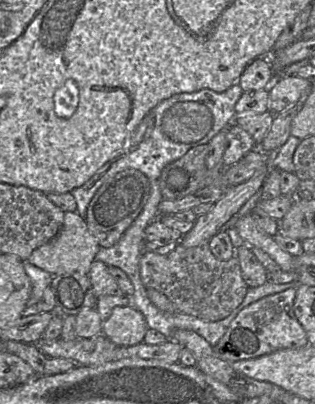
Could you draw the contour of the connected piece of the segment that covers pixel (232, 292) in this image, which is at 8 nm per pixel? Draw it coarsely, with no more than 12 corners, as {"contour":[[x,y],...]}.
{"contour":[[209,242],[144,250],[140,277],[176,312],[228,317],[249,290]]}

